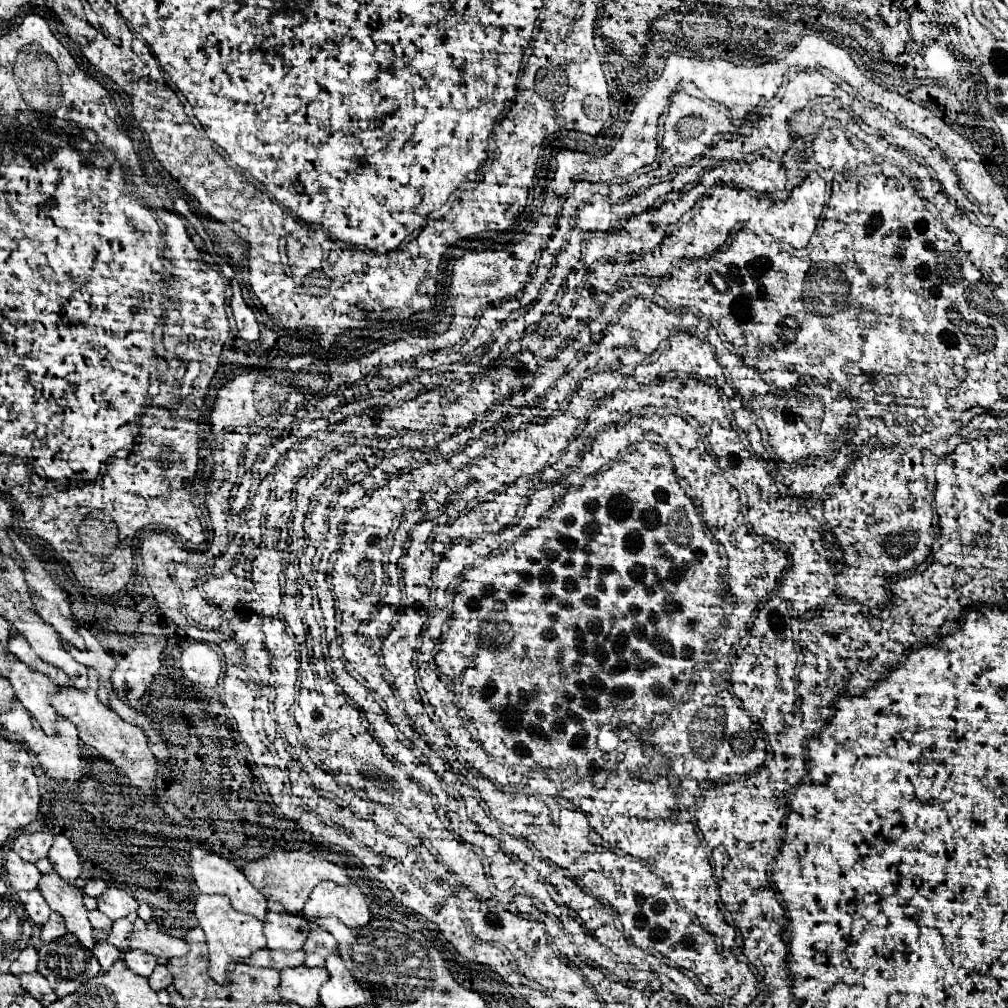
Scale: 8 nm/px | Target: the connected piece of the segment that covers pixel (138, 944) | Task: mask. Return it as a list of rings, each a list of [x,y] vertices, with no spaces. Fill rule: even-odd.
[[[132,931],[132,949],[144,949],[148,953],[152,953],[154,957],[164,957],[164,959],[172,959],[172,957],[182,957],[190,951],[190,945],[186,939],[178,939],[178,937],[170,937],[162,931]]]

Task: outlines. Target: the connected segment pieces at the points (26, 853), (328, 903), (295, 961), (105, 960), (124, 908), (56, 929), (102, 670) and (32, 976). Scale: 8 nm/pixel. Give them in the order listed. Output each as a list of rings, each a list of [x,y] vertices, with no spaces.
[[[32,833],[32,835],[20,835],[14,839],[12,849],[30,863],[36,863],[38,859],[46,857],[52,847],[52,833]]]
[[[320,883],[310,893],[310,899],[304,905],[304,915],[312,921],[316,917],[338,917],[350,929],[364,927],[370,923],[370,907],[364,893],[356,885],[340,887],[336,883]]]
[[[300,949],[300,951],[292,951],[292,953],[284,953],[284,951],[270,951],[270,967],[272,969],[286,969],[286,967],[298,967],[298,965],[304,965],[304,959],[306,959],[306,953]]]
[[[96,941],[94,955],[96,955],[96,959],[100,961],[102,971],[105,972],[110,969],[110,965],[112,965],[114,961],[122,959],[122,953],[120,953],[120,951],[118,951],[114,945],[110,945],[108,941]]]
[[[108,887],[100,897],[98,897],[98,911],[108,915],[112,921],[126,917],[128,913],[136,913],[138,903],[136,899],[126,893],[124,889],[118,887]]]
[[[52,913],[48,923],[42,925],[42,941],[48,943],[48,941],[56,941],[56,937],[62,937],[66,933],[66,927],[64,927],[64,919],[58,915],[58,913]]]
[[[83,625],[80,626],[79,633],[84,639],[88,653],[79,653],[79,650],[74,649],[75,647],[71,643],[62,639],[66,643],[65,649],[68,649],[74,659],[87,669],[94,668],[100,675],[100,681],[112,681],[112,673],[116,669],[116,659],[112,653],[106,651],[96,637]]]
[[[24,973],[20,975],[20,981],[22,981],[22,987],[32,995],[36,997],[44,1007],[54,1003],[58,997],[56,993],[52,993],[52,987],[48,985],[48,981],[44,981],[44,977],[40,977],[40,973]]]

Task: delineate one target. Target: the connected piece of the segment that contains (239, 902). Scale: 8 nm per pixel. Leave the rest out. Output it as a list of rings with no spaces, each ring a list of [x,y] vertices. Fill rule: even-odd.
[[[194,847],[190,851],[190,865],[192,865],[192,877],[194,883],[198,885],[200,893],[216,893],[216,895],[226,895],[232,901],[232,907],[240,913],[248,913],[258,917],[260,921],[266,921],[268,915],[268,899],[266,895],[262,895],[256,887],[252,887],[252,883],[244,877],[244,873],[228,859],[216,855],[216,853],[208,853],[200,847]]]

